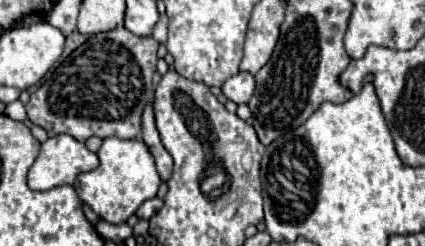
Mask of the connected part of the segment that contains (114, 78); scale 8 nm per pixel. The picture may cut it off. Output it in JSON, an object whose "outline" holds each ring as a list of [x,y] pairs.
{"outline":[[[125,26],[89,36],[31,94],[25,106],[27,118],[43,130],[69,134],[79,142],[91,136],[139,138],[143,108],[153,100],[157,48],[159,42],[153,36],[135,36]]]}

